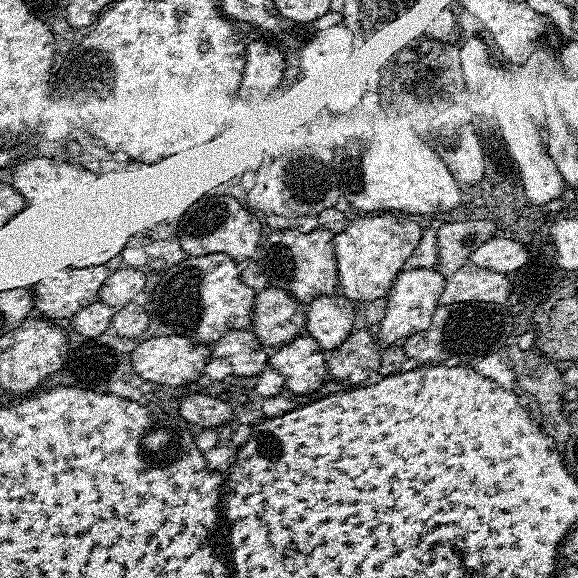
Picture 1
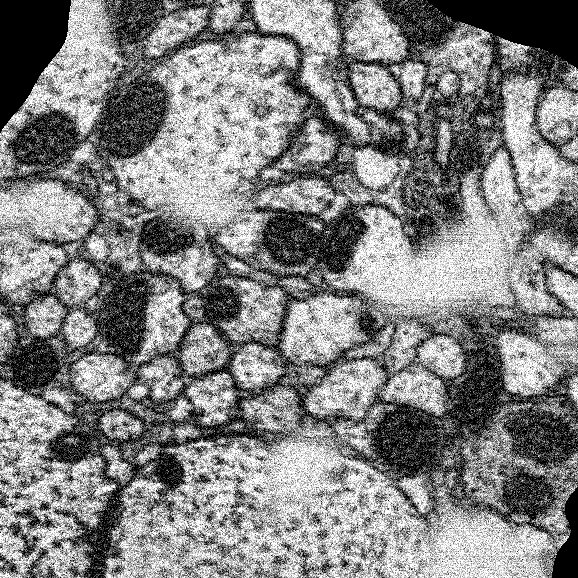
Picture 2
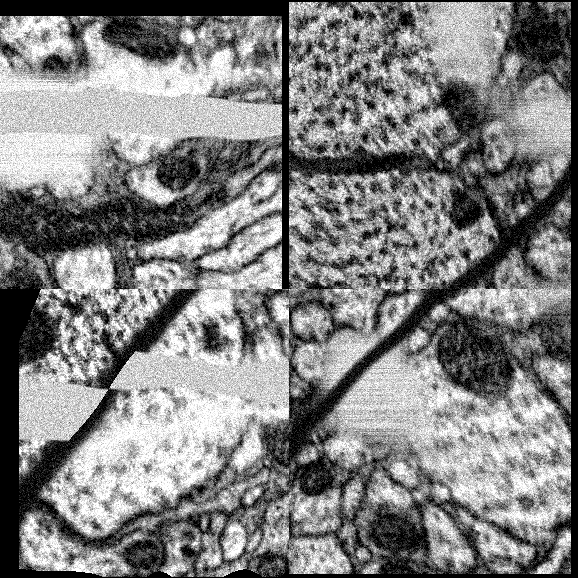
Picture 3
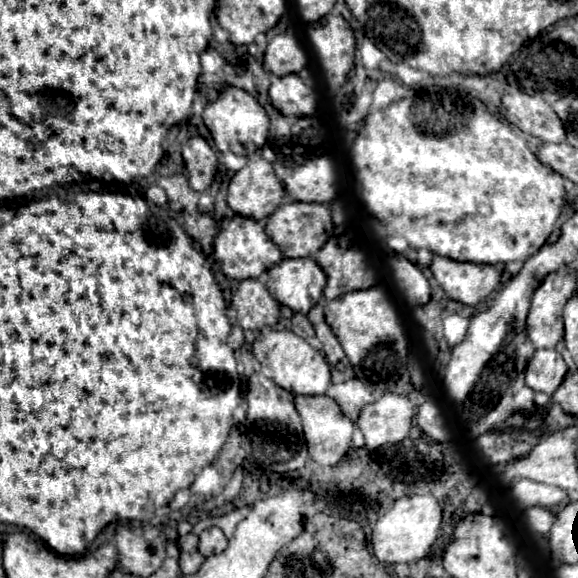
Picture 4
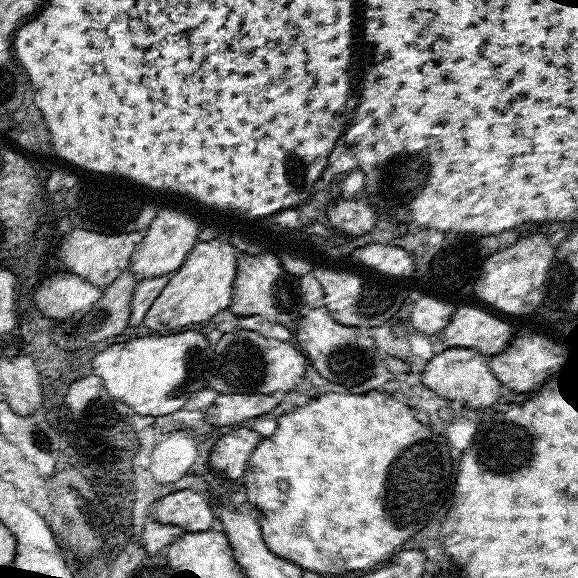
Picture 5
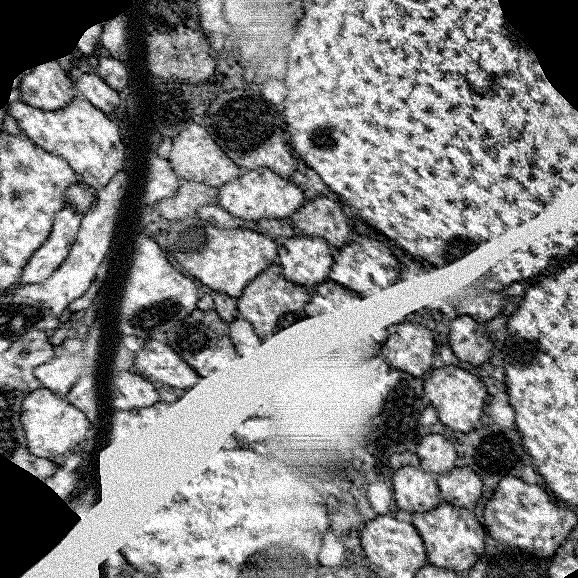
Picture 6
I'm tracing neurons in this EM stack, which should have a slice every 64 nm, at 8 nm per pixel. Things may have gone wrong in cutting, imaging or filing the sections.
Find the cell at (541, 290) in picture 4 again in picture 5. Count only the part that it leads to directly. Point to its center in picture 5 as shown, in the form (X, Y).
(187, 508)

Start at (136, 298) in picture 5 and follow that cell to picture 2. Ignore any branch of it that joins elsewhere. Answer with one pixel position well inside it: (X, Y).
(374, 348)

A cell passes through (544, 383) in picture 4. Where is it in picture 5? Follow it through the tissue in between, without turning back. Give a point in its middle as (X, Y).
(155, 538)

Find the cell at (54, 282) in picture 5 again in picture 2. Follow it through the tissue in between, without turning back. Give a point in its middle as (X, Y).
(442, 353)

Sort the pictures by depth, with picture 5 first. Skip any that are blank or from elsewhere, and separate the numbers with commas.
5, 1, 2, 3, 6, 4

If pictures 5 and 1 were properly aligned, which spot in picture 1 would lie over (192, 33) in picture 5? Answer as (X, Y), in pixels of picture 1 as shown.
(391, 551)

